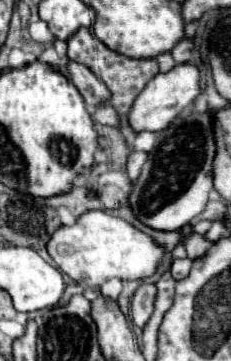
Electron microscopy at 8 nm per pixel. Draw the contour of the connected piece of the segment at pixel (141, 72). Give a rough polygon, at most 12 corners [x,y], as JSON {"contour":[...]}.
{"contour":[[89,29],[69,41],[67,57],[89,67],[127,115],[159,73],[157,59],[131,59]]}

